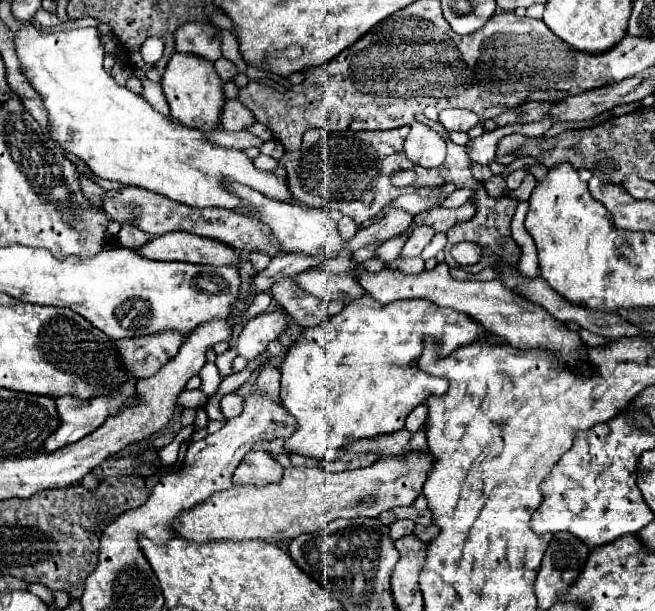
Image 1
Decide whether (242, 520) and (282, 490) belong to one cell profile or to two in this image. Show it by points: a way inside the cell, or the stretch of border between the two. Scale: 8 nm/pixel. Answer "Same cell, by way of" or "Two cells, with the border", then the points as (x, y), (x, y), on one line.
Same cell, by way of (260, 506)

